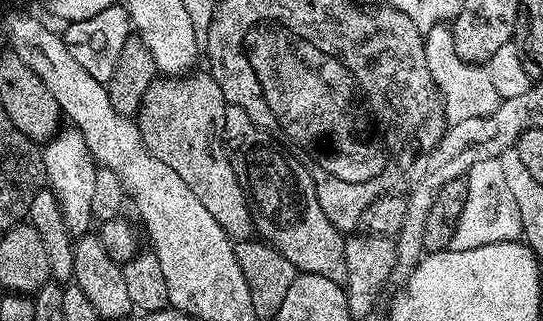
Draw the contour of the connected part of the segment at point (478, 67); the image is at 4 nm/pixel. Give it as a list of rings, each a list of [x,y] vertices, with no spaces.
[[[438,25],[424,32],[425,52],[427,53],[427,69],[431,69],[431,77],[441,94],[441,104],[445,110],[445,118],[449,123],[467,121],[467,117],[487,117],[495,113],[502,97],[495,93],[495,85],[491,81],[488,66],[480,63],[465,63],[459,53],[455,53],[455,37],[449,25]]]

